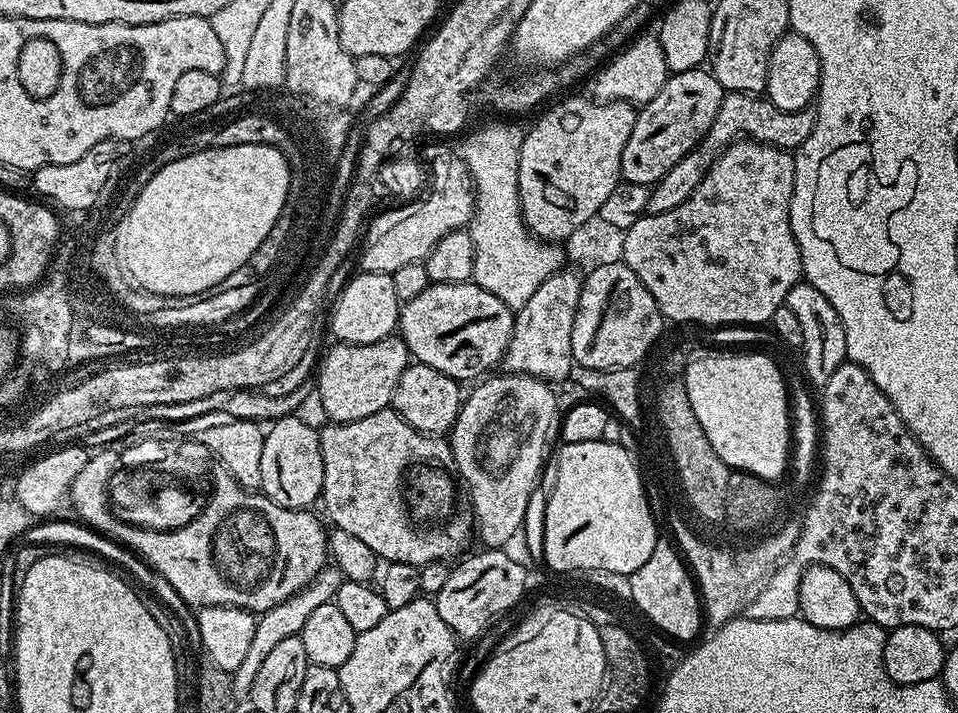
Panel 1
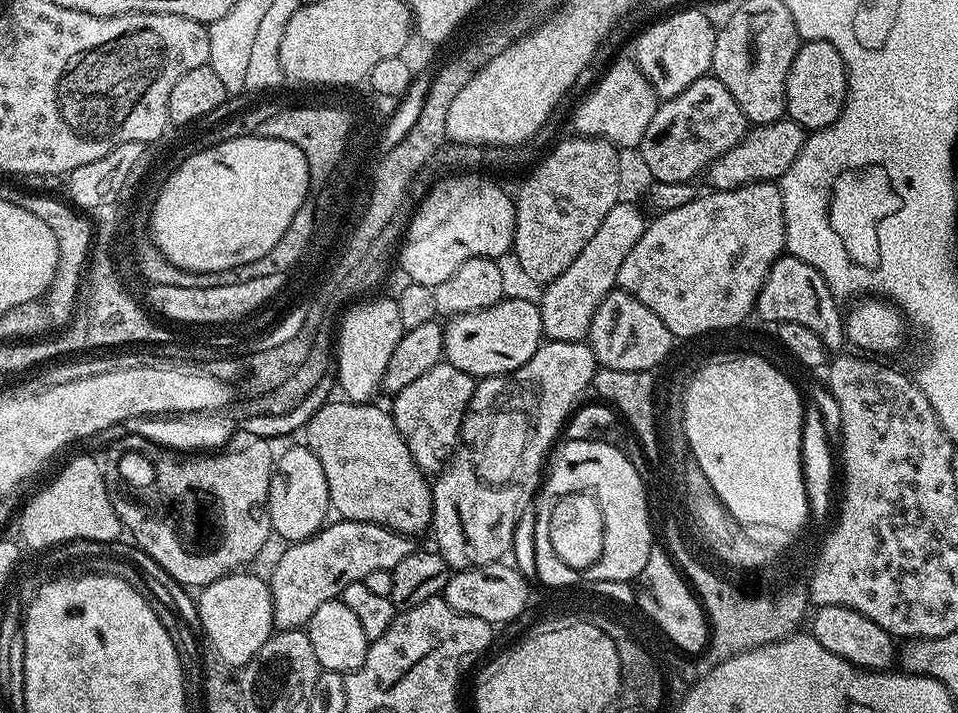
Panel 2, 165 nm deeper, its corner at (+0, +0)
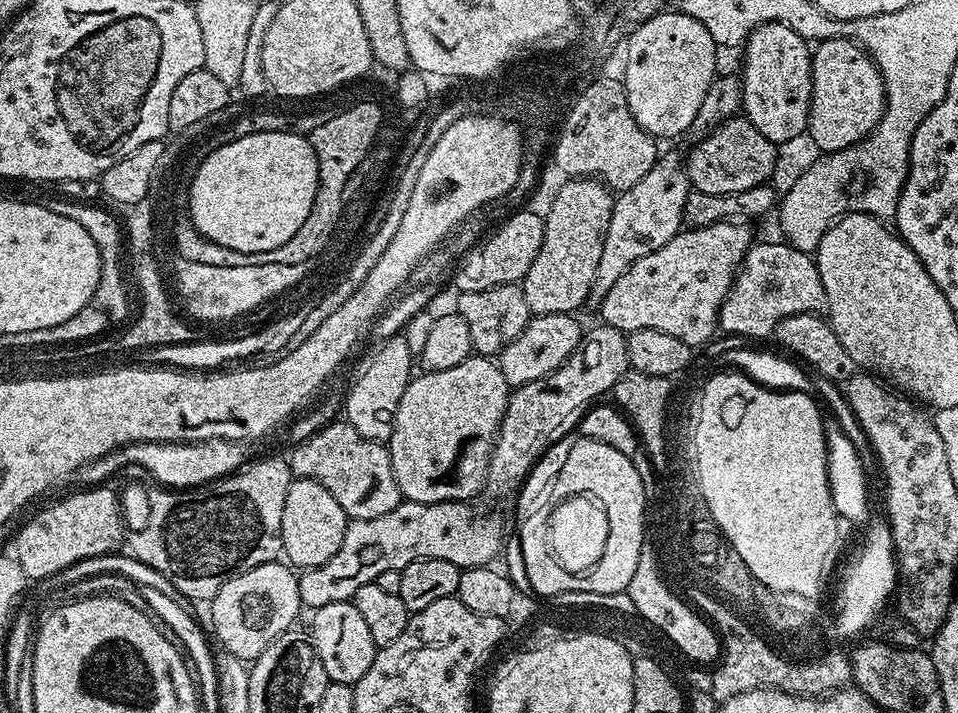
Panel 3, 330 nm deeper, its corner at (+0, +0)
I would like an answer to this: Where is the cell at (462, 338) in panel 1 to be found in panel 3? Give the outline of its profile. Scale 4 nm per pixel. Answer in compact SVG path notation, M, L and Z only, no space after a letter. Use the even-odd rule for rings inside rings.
M563 312L562 314L546 314L545 316L532 316L528 324L501 350L498 363L506 382L513 389L520 388L535 380L544 380L554 370L561 368L576 351L582 339L582 328L576 321L575 315Z

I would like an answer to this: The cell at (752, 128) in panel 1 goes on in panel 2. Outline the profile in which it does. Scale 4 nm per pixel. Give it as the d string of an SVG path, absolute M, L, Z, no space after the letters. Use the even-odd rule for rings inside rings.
M790 119L779 120L773 124L757 124L749 127L743 138L726 154L719 156L706 169L708 188L718 192L729 192L747 184L762 184L779 181L781 176L794 166L794 158L802 150L806 139L806 130L798 122Z

